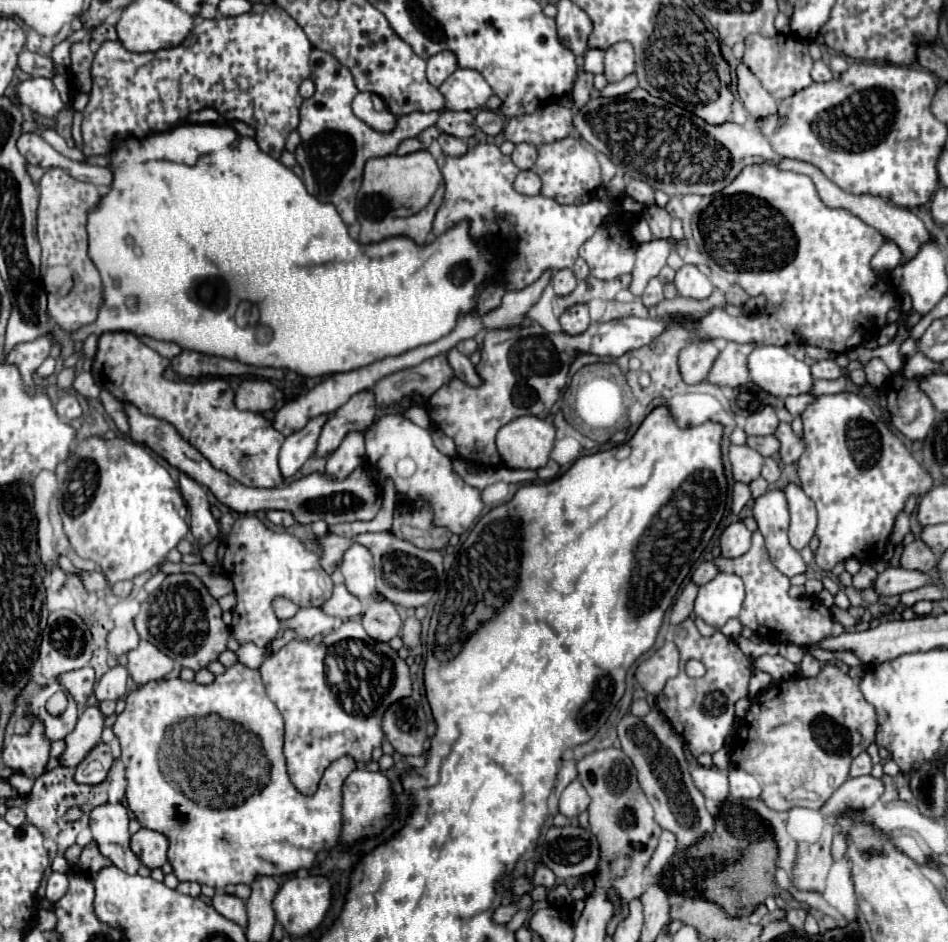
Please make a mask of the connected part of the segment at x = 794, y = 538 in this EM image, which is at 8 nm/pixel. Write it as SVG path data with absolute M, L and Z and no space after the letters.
M789 483L785 487L785 497L789 503L789 513L791 513L789 541L797 551L801 551L803 547L809 545L817 529L817 509L815 509L815 503L795 483Z

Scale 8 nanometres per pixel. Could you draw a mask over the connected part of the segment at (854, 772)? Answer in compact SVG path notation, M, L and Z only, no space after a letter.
M861 753L861 755L857 755L857 757L853 759L853 763L851 763L851 777L867 775L867 773L871 773L871 769L873 769L873 763L871 763L869 753Z

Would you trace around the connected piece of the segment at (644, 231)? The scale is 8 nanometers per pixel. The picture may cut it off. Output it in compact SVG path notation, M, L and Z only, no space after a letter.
M637 219L637 221L631 225L631 237L633 237L637 243L649 243L649 241L655 239L645 219Z

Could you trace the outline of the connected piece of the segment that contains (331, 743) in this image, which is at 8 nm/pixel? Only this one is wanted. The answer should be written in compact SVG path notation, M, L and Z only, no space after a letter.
M291 641L277 653L269 653L259 667L267 695L279 707L285 721L283 753L287 759L287 773L295 789L303 795L313 795L323 771L343 755L353 757L359 767L369 765L371 751L381 747L385 739L381 719L373 719L373 712L369 717L345 713L325 679L325 651L327 643Z

